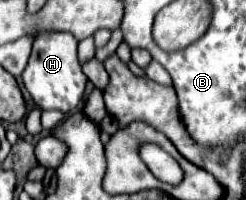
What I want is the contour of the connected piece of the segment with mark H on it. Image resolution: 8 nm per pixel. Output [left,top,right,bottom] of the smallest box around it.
[22,32,88,114]

